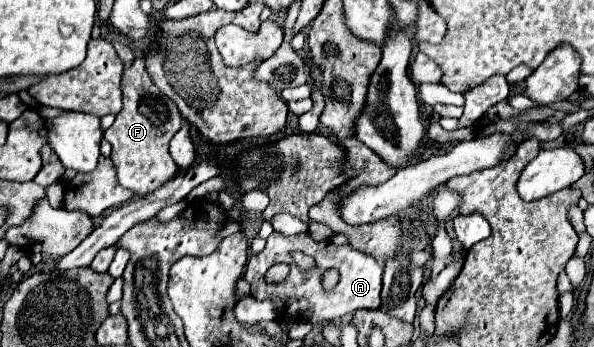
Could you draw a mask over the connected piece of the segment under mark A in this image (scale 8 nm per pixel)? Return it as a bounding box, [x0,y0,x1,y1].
[245,231,383,325]

